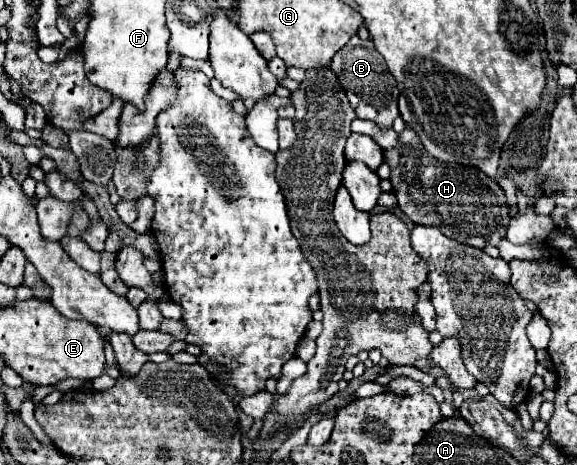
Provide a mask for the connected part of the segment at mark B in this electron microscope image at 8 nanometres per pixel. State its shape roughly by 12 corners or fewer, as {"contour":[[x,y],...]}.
{"contour":[[372,40],[332,58],[358,118],[392,126],[398,86]]}

